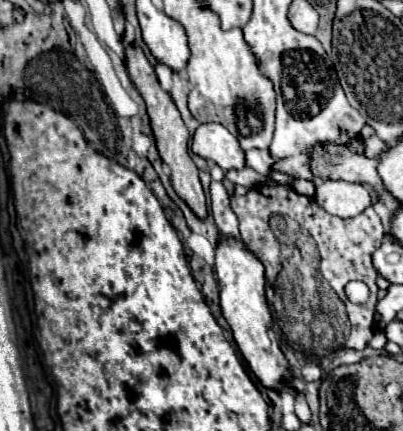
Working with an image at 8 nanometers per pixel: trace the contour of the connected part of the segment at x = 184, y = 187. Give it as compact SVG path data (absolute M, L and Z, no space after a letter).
M128 47L126 49L126 57L128 57L128 61L126 61L128 75L136 83L142 99L146 101L146 109L148 109L148 117L150 117L150 123L152 123L152 131L156 135L158 153L160 153L162 161L172 171L172 177L170 177L172 187L178 193L178 197L192 209L192 213L198 219L206 219L208 217L208 207L206 207L206 197L204 197L204 191L202 191L202 185L200 185L200 179L198 179L198 169L196 169L194 161L190 159L190 151L188 151L188 139L190 139L190 135L188 135L188 129L184 127L182 117L180 117L176 105L166 95L166 91L160 87L158 77L156 77L156 71L150 65L150 61L146 59L146 55L142 53L142 49Z

